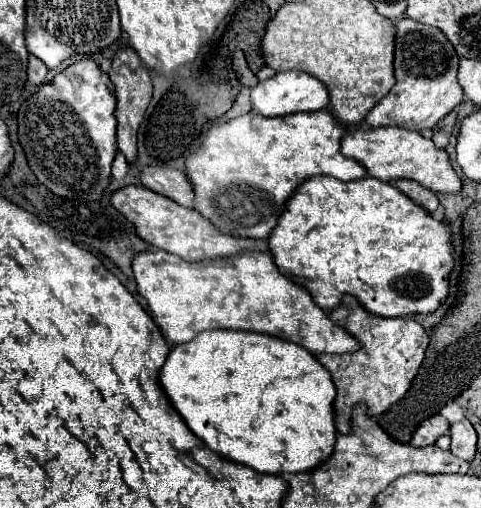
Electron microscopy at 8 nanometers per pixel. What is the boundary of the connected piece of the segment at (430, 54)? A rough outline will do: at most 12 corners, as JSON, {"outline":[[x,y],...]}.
{"outline":[[395,23],[393,89],[371,127],[435,129],[465,97],[435,27]]}

